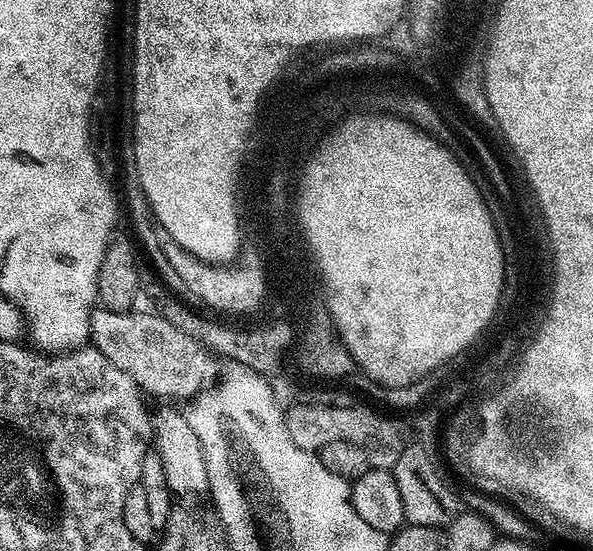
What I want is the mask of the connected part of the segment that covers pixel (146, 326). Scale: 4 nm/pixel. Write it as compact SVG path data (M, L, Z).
M102 306L96 307L91 314L90 343L105 354L117 370L129 374L148 397L164 396L167 402L198 397L215 376L216 357L193 342L193 338L181 334L177 326L169 326L169 322L154 311L135 311L114 312Z

